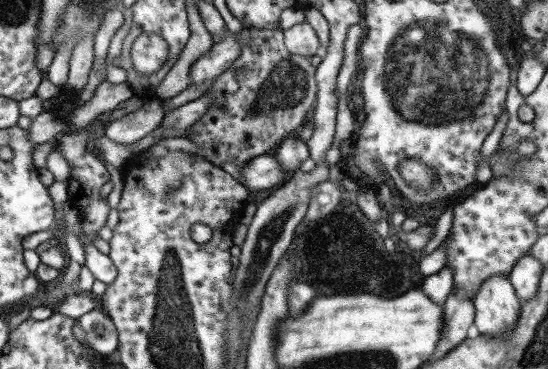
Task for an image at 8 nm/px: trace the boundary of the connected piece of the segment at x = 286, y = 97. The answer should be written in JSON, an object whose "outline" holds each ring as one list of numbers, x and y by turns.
{"outline":[[242,28,232,35,240,41,240,55,234,64,215,77,213,85,203,93,204,99,211,99,203,115,188,128,185,138,197,144,194,157,219,167,233,179,239,179,242,168,253,157,271,154,287,133,302,125,305,113,316,99,316,81,310,59,306,56,290,55,282,41,281,29]]}

